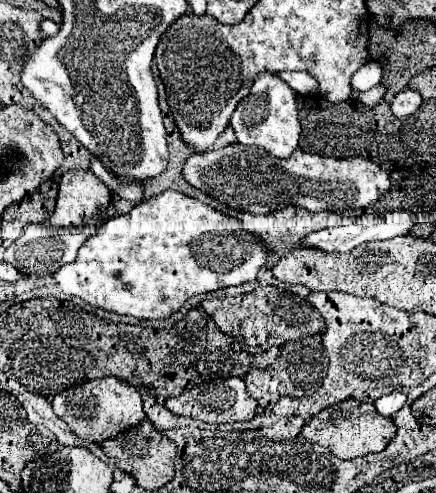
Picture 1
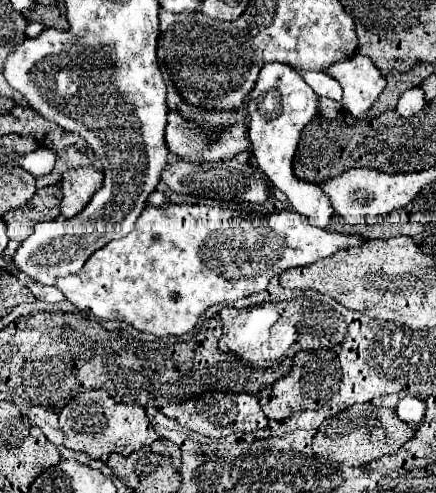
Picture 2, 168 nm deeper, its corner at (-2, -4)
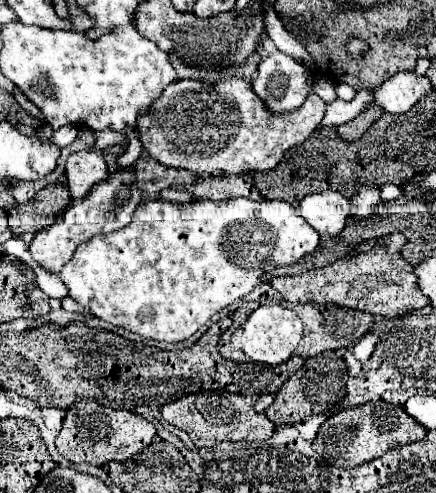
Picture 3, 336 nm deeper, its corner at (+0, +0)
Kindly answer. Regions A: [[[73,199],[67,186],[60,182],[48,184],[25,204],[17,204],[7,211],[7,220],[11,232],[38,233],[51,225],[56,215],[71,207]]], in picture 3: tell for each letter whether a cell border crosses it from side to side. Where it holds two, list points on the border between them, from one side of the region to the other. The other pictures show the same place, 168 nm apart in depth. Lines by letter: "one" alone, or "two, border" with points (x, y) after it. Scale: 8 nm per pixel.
A: one

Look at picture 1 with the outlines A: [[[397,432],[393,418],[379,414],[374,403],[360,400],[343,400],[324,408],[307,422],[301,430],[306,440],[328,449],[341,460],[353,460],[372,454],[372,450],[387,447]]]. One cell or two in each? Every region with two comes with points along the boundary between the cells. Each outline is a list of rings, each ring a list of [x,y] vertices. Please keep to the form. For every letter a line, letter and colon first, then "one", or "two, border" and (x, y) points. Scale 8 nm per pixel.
A: one

